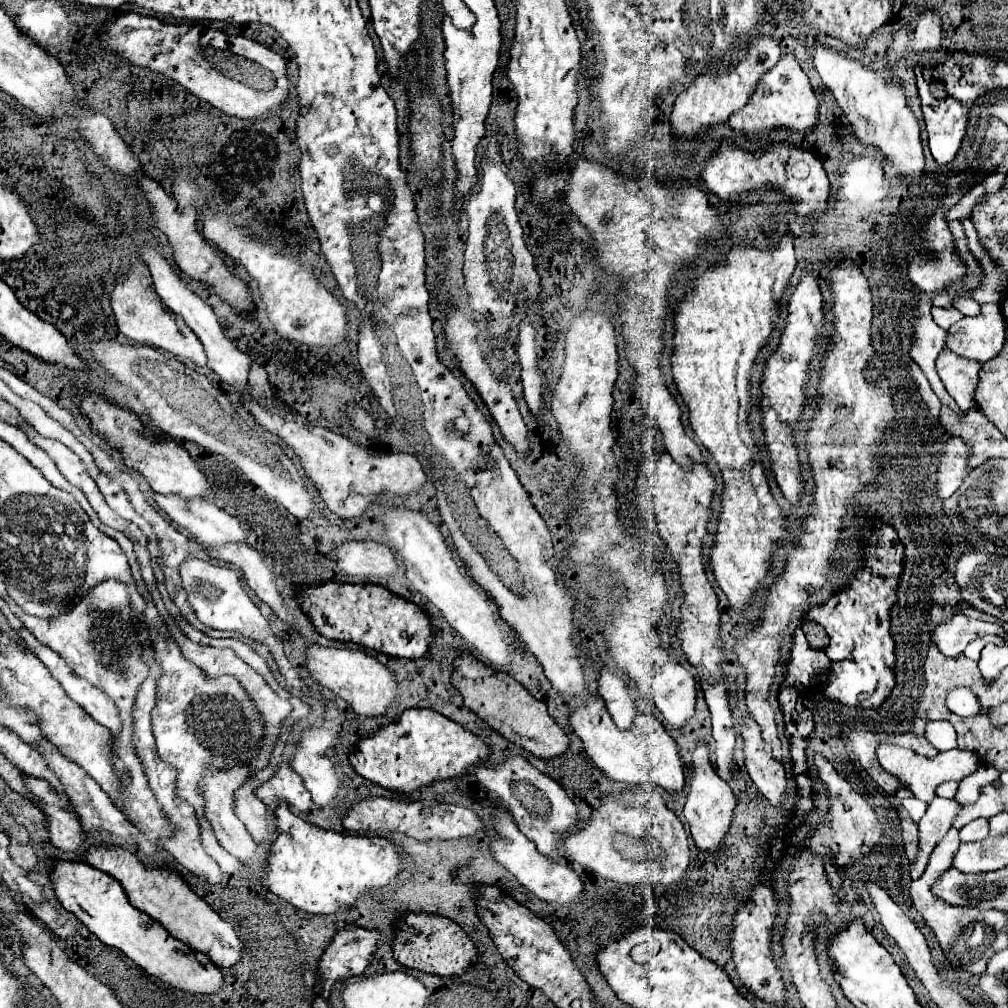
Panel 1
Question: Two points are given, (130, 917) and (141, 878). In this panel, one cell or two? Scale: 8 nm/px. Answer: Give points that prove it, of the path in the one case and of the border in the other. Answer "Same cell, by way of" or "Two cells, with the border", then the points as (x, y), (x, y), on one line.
Two cells, with the border (89, 864), (116, 879), (123, 886), (133, 907), (149, 915), (151, 919), (158, 921), (168, 931), (168, 934), (171, 934), (180, 941)

